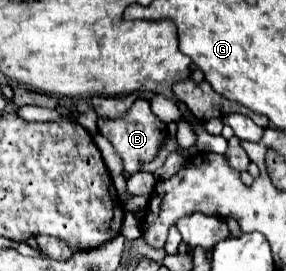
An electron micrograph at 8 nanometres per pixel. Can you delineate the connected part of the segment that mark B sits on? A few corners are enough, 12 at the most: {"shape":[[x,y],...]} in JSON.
{"shape":[[137,98],[125,118],[99,118],[125,170],[157,156],[167,128],[149,100]]}

